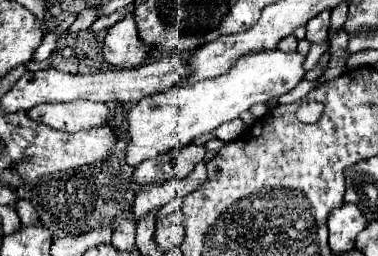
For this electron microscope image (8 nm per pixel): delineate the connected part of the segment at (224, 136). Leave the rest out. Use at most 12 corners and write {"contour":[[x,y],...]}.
{"contour":[[240,118],[214,130],[214,136],[222,142],[238,140],[244,132]]}

